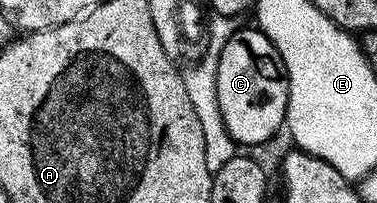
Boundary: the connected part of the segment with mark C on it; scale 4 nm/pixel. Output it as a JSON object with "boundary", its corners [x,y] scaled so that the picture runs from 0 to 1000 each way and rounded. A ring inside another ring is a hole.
{"boundary":[[[626,143],[592,227],[573,335],[573,473],[594,611],[626,704],[676,719],[745,640],[761,571],[761,389],[735,236],[695,148]]]}

